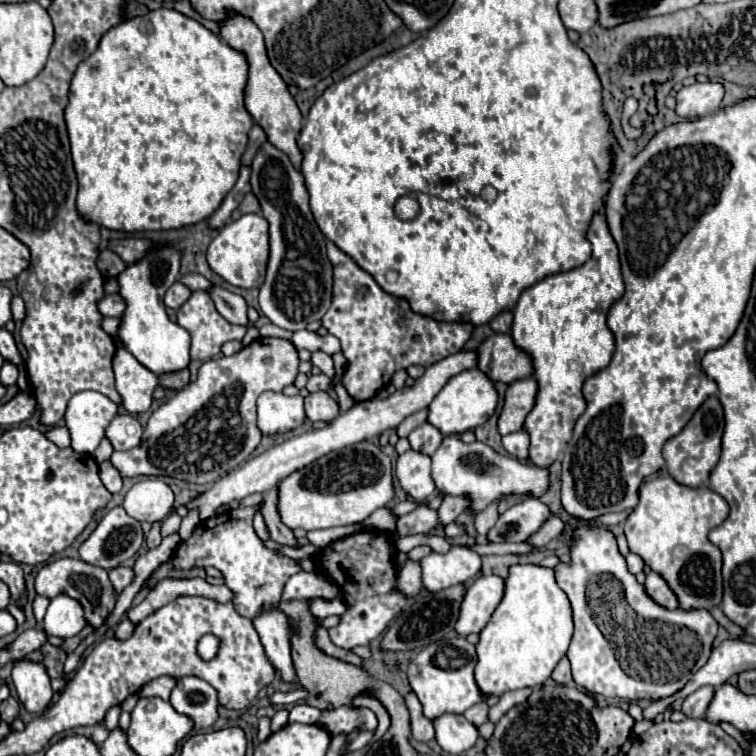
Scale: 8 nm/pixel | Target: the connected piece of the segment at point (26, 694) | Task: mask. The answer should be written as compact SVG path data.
M22 660L16 662L12 670L12 680L18 692L18 700L30 714L42 714L48 710L52 702L52 686L50 676L46 674L44 666L38 662Z

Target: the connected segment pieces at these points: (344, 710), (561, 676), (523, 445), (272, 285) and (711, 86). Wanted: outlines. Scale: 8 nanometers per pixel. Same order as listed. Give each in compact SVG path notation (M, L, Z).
M342 706L336 710L324 710L322 720L318 724L322 724L330 734L338 734L338 732L352 734L358 728L376 730L378 720L370 708L358 710L354 706Z
M562 658L558 662L558 666L552 672L552 680L558 684L570 684L572 682L572 674L570 674L570 662L568 658Z
M522 430L512 432L508 436L502 436L502 446L506 448L508 454L526 454L528 446L530 446L530 438Z
M264 142L252 160L250 184L260 200L262 216L270 222L270 260L266 280L260 286L260 310L272 324L296 332L320 320L330 308L332 264L326 256L326 240L310 212L302 174L270 142Z
M694 82L676 94L676 114L682 118L702 118L720 108L724 86L720 82Z

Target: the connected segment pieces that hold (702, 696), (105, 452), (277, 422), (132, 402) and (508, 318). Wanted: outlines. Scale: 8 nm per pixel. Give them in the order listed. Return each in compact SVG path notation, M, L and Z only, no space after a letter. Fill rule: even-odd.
M702 686L696 692L692 692L682 702L682 712L686 714L686 718L702 718L712 696L714 696L714 688L710 688L710 686Z
M104 438L100 444L98 444L98 448L94 450L94 458L96 458L96 462L100 464L100 462L106 462L106 460L110 460L110 456L112 456L112 448L110 448L110 442Z
M264 392L258 396L258 430L264 436L286 434L306 422L302 396L284 396L280 392Z
M118 348L114 356L114 382L129 414L137 415L150 408L158 378L124 348Z
M502 312L490 322L490 328L498 334L510 334L510 326L512 326L512 312Z

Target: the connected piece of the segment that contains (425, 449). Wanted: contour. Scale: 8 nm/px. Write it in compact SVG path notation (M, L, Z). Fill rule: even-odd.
M426 422L422 426L418 426L416 430L412 430L408 436L410 448L416 452L422 452L426 456L432 456L438 450L438 446L442 444L442 440L444 440L442 432L438 432L438 428L434 428L432 424L426 424Z

